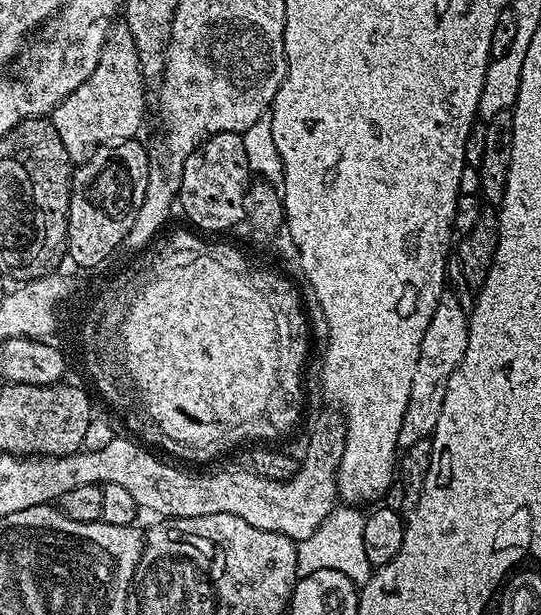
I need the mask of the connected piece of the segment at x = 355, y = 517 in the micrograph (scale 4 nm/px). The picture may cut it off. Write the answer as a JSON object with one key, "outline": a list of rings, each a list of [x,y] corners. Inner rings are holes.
{"outline":[[[336,506],[325,518],[325,522],[309,534],[309,538],[298,541],[297,570],[299,576],[317,574],[317,570],[341,570],[344,578],[356,586],[369,582],[373,566],[365,555],[366,515],[355,506]],[[360,512],[360,513],[359,513]]]}

